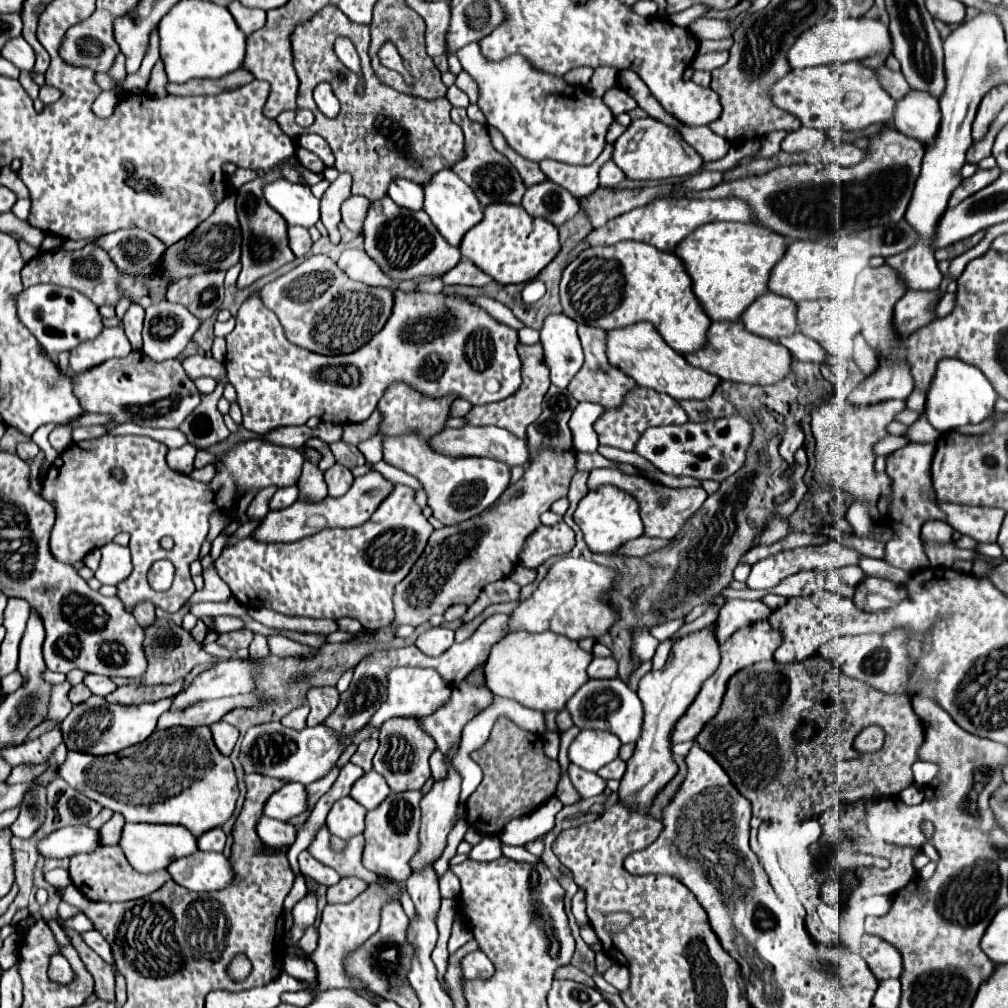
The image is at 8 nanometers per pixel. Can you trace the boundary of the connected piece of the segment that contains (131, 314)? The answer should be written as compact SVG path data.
M131 305L123 317L123 327L125 333L131 341L133 349L141 349L141 327L143 327L143 315L145 309L141 305Z

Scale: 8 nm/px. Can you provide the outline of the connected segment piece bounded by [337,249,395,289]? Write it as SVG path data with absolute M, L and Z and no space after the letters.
M349 249L349 252L342 252L337 260L337 265L351 279L363 281L371 287L393 289L393 285L395 285L395 281L389 279L389 275L385 275L381 271L381 267L377 267L377 263L373 263L373 259L369 259L369 255L365 255L363 249Z

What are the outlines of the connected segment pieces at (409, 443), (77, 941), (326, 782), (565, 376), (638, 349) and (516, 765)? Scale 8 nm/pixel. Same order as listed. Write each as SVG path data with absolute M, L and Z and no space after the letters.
M393 383L377 405L379 411L383 413L383 423L379 429L379 433L385 435L383 459L415 475L423 483L429 495L429 507L433 509L433 515L443 517L445 525L457 525L489 509L509 485L509 467L505 463L495 459L485 459L485 457L449 459L435 453L425 443L431 435L443 429L451 401L453 397L425 399L421 393L413 391L409 385Z
M67 931L67 935L71 937L71 943L73 947L77 949L81 961L85 963L87 971L93 975L95 979L95 993L99 999L107 999L107 1001L113 1001L113 969L109 963L105 963L95 951L91 951L79 933L75 931Z
M333 767L333 771L331 771L329 775L325 775L325 777L321 777L319 781L315 781L315 783L307 785L307 793L309 793L309 811L315 807L317 799L329 791L329 787L331 787L331 785L333 785L333 781L337 779L337 775L339 775L339 769L337 769L337 767Z
M565 313L547 315L541 329L541 345L551 383L565 389L583 365L583 347L577 335L577 323Z
M635 323L631 327L613 329L609 331L607 341L607 355L609 363L625 371L629 377L633 377L641 387L649 387L657 393L667 393L677 401L685 399L707 399L713 395L721 379L717 375L711 375L703 369L697 369L685 361L685 357L677 351L673 351L661 335L657 335L657 329L651 323Z
M499 717L487 743L471 753L471 759L483 769L483 781L467 799L465 821L481 835L499 837L505 825L521 815L527 815L555 797L561 779L559 761L543 753L543 739L517 727L511 719Z

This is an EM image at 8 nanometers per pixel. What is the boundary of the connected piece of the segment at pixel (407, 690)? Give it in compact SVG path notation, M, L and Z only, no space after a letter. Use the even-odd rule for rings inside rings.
M397 667L389 671L389 697L379 707L379 711L371 717L365 727L381 727L381 723L395 717L421 717L433 713L439 705L447 701L451 687L437 675L433 669L413 669L413 667Z

